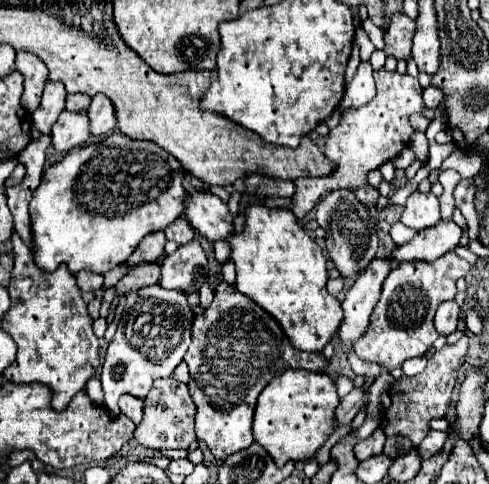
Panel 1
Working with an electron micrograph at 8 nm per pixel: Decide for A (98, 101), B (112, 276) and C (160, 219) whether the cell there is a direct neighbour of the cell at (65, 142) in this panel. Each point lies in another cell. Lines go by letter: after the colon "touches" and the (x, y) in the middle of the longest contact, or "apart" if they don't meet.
A: touches (89, 122)
B: apart
C: touches (69, 150)

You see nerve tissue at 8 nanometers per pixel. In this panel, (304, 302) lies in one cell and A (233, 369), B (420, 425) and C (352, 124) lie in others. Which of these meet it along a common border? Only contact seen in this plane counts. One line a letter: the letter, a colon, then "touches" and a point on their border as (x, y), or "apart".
A: touches (275, 320)
B: apart
C: touches (294, 214)

